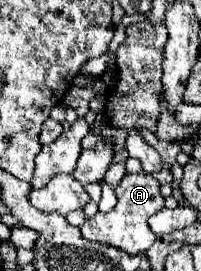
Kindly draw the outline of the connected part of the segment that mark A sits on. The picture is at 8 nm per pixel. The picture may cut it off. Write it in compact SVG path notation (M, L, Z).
M140 171L140 173L124 175L124 179L114 191L118 197L116 207L108 213L96 213L94 217L86 219L84 225L80 225L84 239L98 239L100 243L108 243L132 255L148 251L156 241L156 235L148 227L148 219L164 207L164 197L160 195L160 183L154 179L154 175Z

